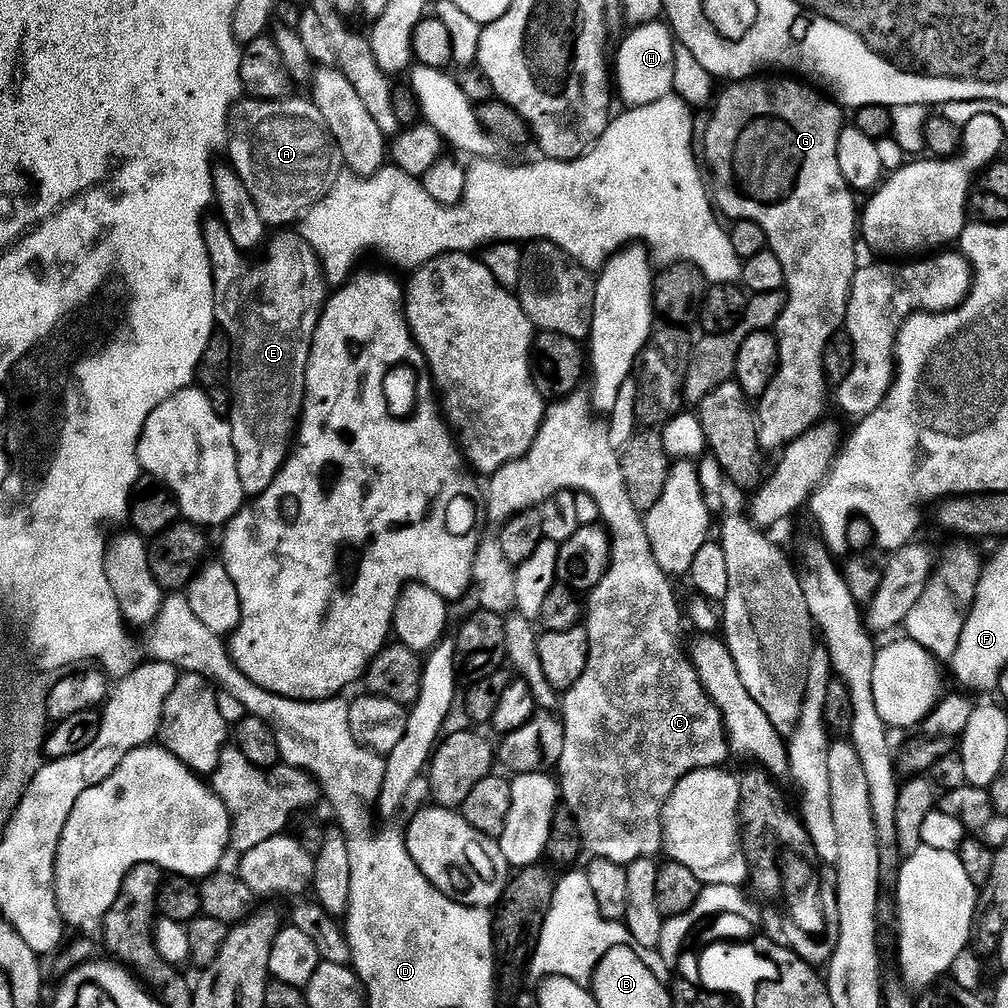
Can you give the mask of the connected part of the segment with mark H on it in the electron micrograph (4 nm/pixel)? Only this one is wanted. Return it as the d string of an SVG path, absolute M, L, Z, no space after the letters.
M663 19L647 20L631 27L620 40L614 56L614 88L628 106L654 102L672 91L674 82L674 50L678 47L671 28Z

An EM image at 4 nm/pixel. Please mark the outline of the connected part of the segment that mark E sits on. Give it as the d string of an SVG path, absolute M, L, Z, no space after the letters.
M219 218L207 220L203 221L202 227L206 264L212 269L212 318L215 327L227 336L228 347L232 350L226 419L236 455L238 482L245 497L255 498L270 487L272 479L288 459L290 441L302 411L304 371L308 365L312 335L320 311L324 309L326 277L318 253L308 245L305 237L295 231L277 231L280 233L263 245L264 257L257 264L248 265L244 261L247 260L245 253L230 242L224 223Z

